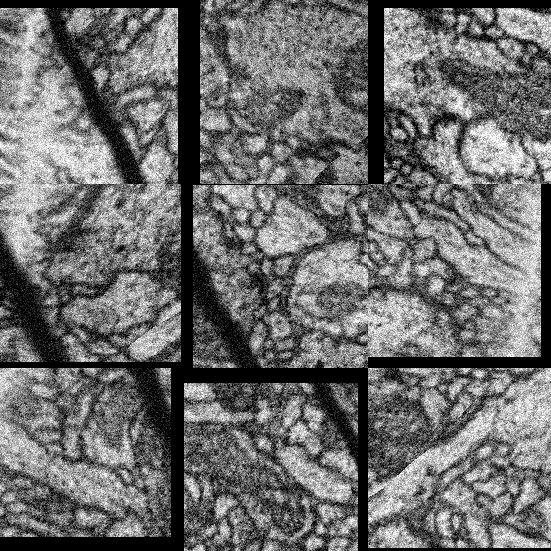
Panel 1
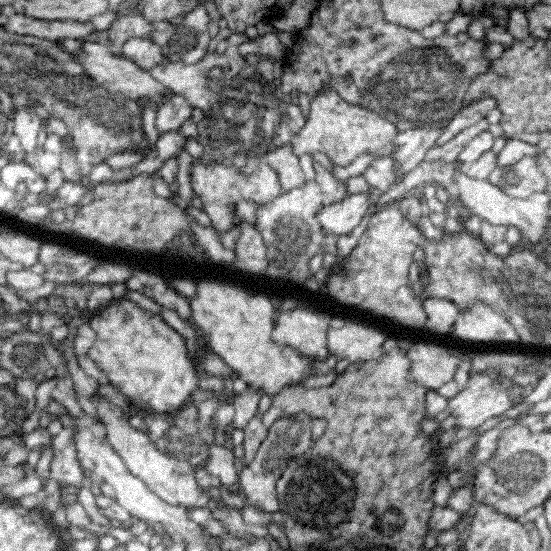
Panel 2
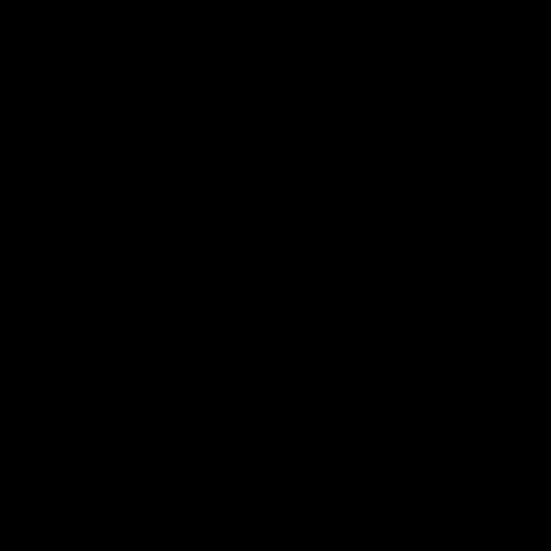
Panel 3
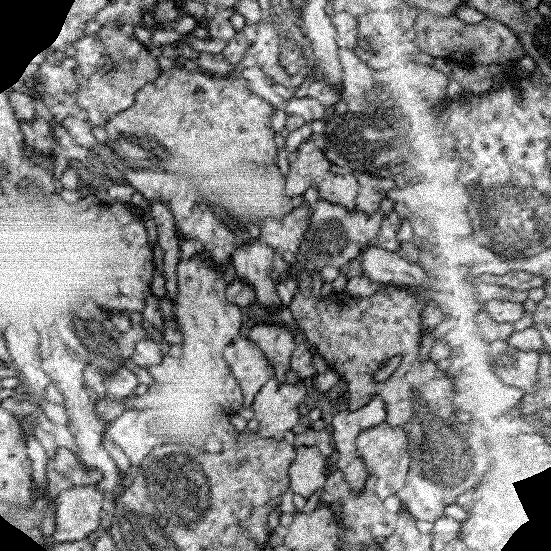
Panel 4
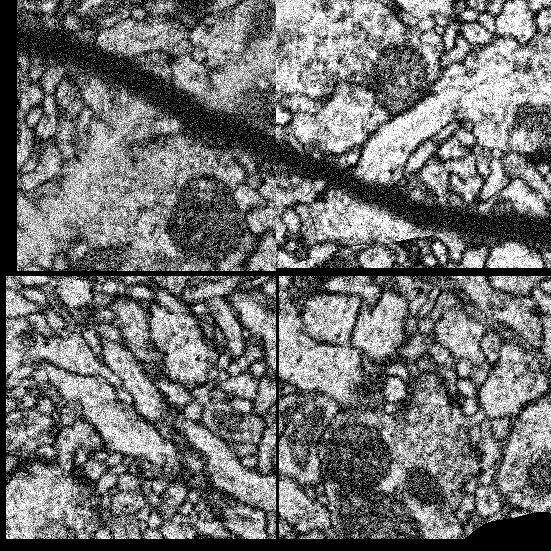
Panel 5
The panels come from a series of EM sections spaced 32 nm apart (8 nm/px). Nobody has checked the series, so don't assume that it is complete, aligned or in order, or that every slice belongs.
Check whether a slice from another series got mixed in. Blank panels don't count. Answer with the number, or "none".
none

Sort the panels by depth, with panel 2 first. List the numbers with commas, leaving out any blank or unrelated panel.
2, 4, 1, 5

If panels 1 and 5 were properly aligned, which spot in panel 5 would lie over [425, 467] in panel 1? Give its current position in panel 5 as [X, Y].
[398, 141]

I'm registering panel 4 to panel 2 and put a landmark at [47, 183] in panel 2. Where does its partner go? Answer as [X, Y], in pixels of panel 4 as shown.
[213, 40]

